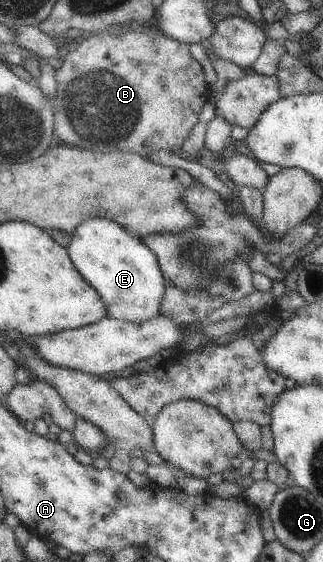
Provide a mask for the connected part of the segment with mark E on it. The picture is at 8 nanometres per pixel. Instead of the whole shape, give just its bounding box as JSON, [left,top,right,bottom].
[66,218,165,324]

